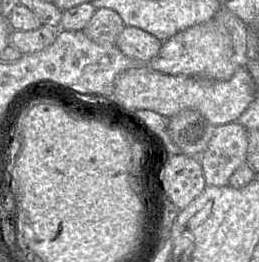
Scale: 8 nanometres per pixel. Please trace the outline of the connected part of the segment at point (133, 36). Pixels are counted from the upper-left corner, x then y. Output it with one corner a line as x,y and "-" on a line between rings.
125,26
115,46
126,56
149,62
160,51
163,42
152,34
133,26

